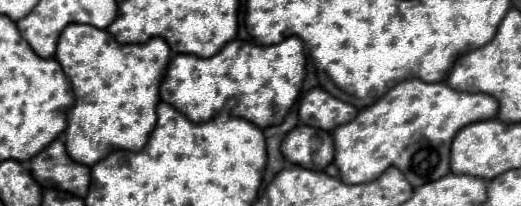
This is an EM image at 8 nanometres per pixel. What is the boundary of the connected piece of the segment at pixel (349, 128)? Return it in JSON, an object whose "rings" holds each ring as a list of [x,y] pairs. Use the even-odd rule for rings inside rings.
{"rings":[[[407,79],[387,91],[377,103],[361,109],[357,117],[333,131],[335,141],[335,165],[339,169],[339,179],[347,185],[367,183],[377,179],[391,165],[403,171],[405,179],[419,187],[423,183],[441,179],[449,173],[449,147],[455,133],[467,123],[493,119],[497,115],[497,99],[487,93],[461,93],[451,89],[447,83],[423,83],[419,79]]]}

